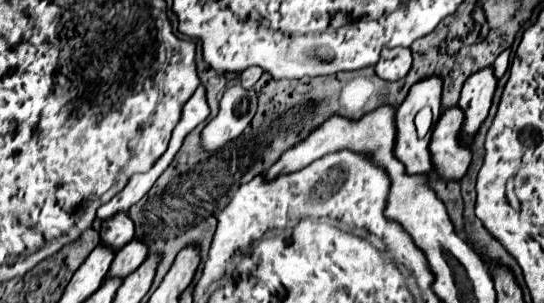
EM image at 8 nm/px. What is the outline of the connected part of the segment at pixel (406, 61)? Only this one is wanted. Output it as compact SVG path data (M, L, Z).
M386 48L380 56L380 62L374 66L376 74L382 80L400 80L408 74L412 64L412 50L410 48Z

